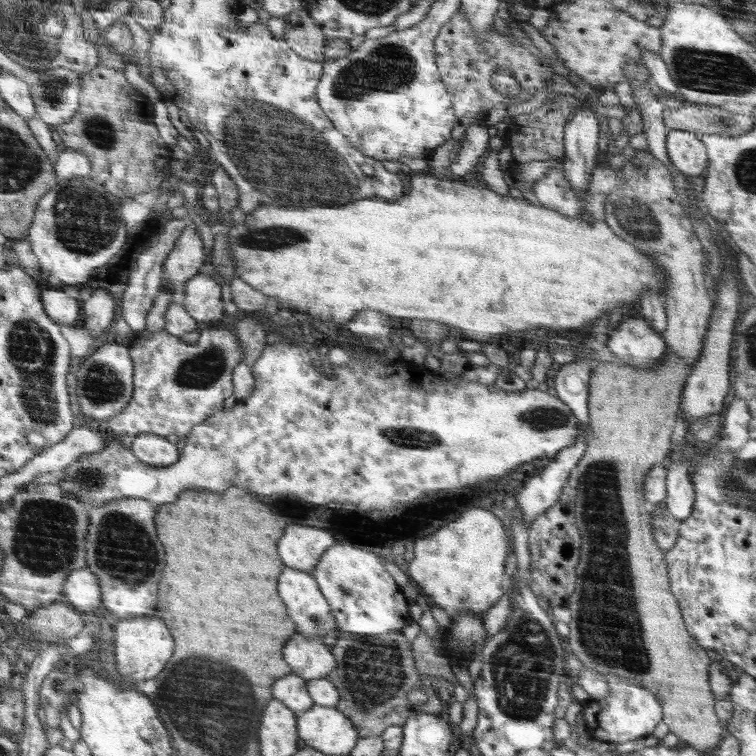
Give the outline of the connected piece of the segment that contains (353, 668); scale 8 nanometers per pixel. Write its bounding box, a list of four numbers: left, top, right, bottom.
[325,632,443,738]

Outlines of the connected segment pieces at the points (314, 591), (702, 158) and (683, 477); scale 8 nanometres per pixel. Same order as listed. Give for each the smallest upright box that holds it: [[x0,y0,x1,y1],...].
[[280,568,335,639],[666,130,709,181],[663,459,694,522]]

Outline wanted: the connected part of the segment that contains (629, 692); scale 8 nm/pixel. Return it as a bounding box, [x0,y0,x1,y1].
[580,678,664,744]

